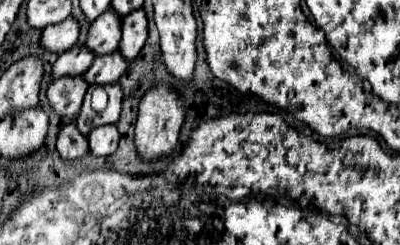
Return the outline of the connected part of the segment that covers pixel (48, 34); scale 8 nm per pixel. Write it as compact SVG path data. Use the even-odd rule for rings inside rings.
M68 17L66 21L54 25L54 27L46 27L42 31L42 39L40 39L40 47L46 53L54 53L60 55L62 51L70 49L78 39L78 23Z

